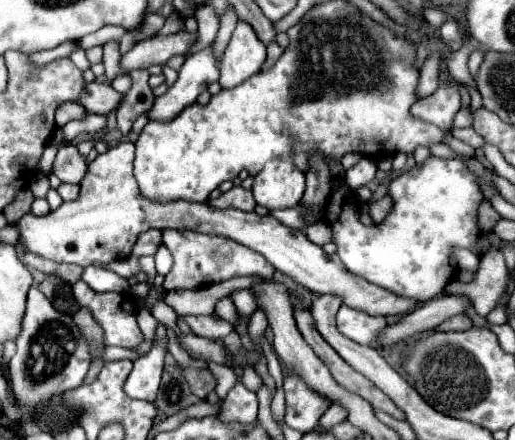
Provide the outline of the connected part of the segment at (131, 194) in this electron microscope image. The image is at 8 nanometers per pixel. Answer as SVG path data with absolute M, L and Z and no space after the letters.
M121 142L113 146L109 152L99 154L87 170L87 176L83 178L81 192L77 200L63 202L57 210L49 212L47 216L35 216L25 214L17 226L21 232L23 246L39 254L43 258L49 258L53 262L69 262L79 266L91 266L91 264L111 264L115 260L129 258L137 238L141 232L159 228L159 230L196 230L203 234L215 234L215 236L227 236L243 246L249 246L251 250L257 250L263 254L275 270L287 274L293 282L305 286L311 292L317 294L335 294L343 298L343 304L351 308L359 308L371 316L405 316L409 314L417 302L411 298L397 296L385 288L379 288L361 276L351 274L337 254L329 256L323 252L321 246L313 244L305 234L297 230L289 230L279 220L275 220L271 214L257 216L255 212L243 212L243 210L217 210L209 208L207 204L197 202L185 202L175 200L167 204L159 202L147 202L145 196L141 196L138 183L133 176L133 158L135 158L135 146L131 142Z

